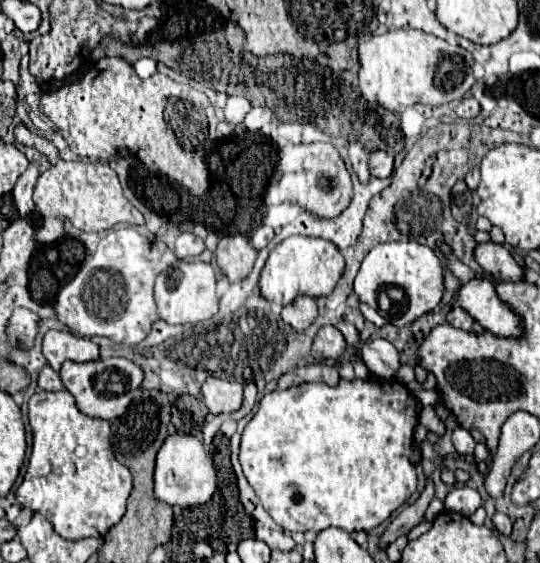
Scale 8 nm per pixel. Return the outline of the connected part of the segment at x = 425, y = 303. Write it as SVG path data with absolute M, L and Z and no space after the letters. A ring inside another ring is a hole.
M392 241L380 243L364 257L360 271L354 279L354 291L360 301L368 303L372 309L378 307L378 289L384 285L396 285L404 289L408 299L408 323L432 311L442 299L442 265L434 249L420 245L416 241Z

